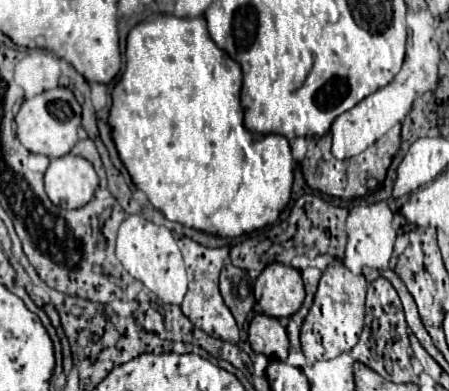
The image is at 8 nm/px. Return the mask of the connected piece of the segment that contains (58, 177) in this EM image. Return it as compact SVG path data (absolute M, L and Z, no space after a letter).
M75 155L51 159L45 171L45 193L63 209L79 209L93 199L99 185L93 165Z

